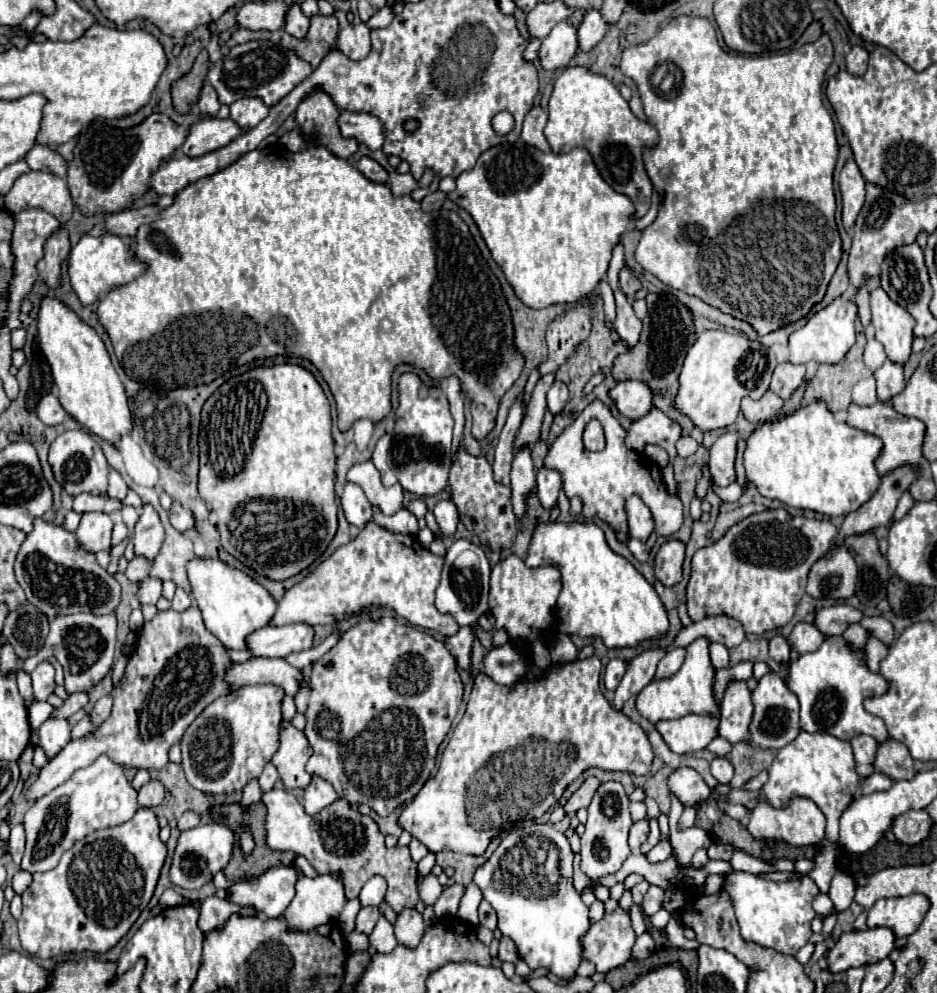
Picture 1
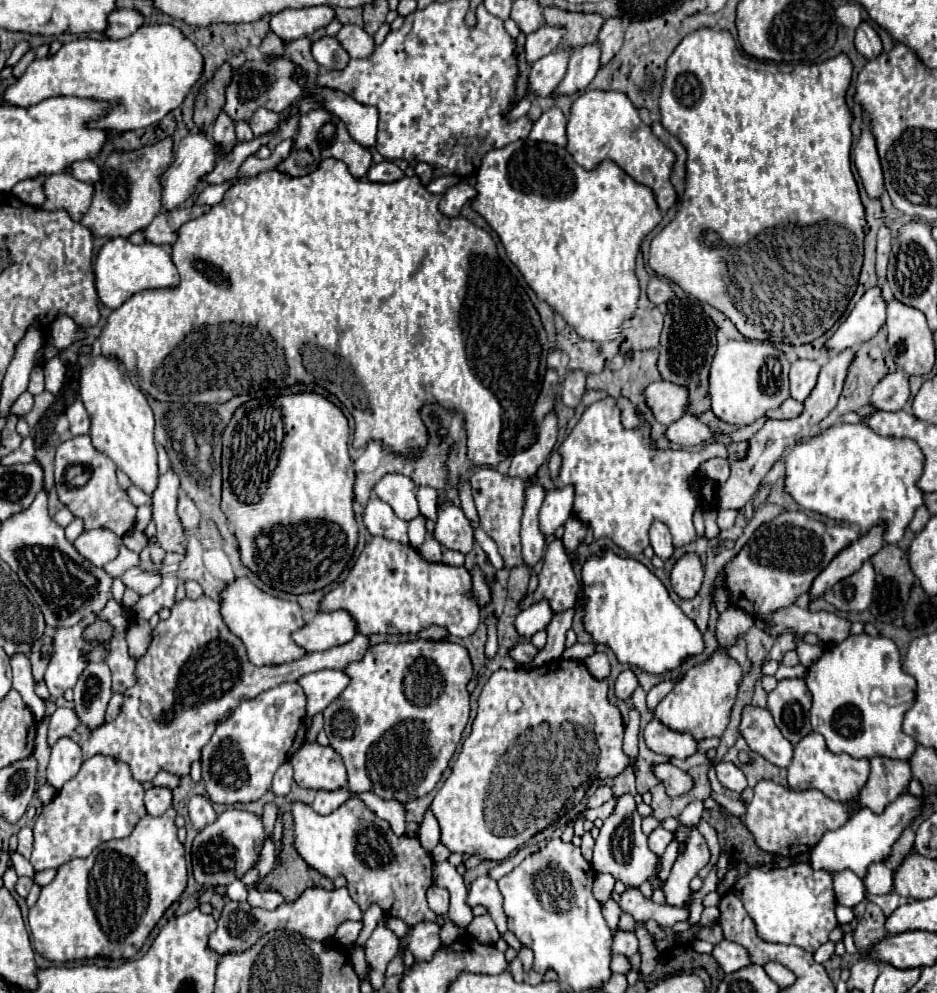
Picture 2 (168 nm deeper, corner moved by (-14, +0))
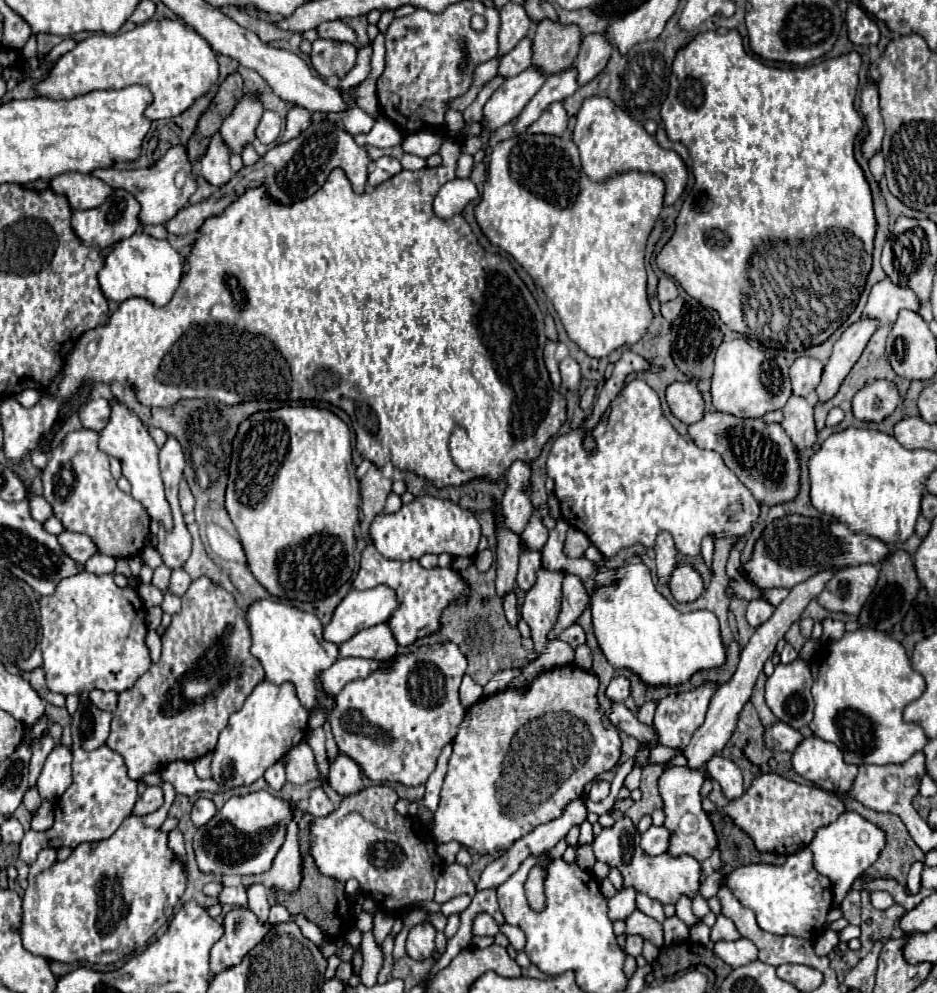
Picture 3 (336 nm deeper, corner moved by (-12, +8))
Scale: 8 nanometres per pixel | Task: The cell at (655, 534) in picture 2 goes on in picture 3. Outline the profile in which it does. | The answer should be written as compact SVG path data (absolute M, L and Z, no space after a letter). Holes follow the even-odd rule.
M668 532L658 534L654 552L656 552L656 576L658 576L660 582L668 582L674 568L678 566L678 562L676 562L678 550L676 550L674 540L672 540L672 536Z

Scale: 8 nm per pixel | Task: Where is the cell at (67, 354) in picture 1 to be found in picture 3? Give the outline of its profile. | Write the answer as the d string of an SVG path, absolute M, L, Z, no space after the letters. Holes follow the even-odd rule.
M116 400L110 402L110 406L112 406L112 414L110 414L106 428L100 432L100 448L106 454L116 456L120 460L122 474L132 484L132 492L130 492L132 498L138 500L146 508L146 512L150 514L152 520L156 520L158 524L162 524L170 532L172 530L172 512L170 512L170 504L166 502L164 484L160 478L158 446L154 444L146 426L140 422L140 418L132 410L128 410L124 404L120 404Z

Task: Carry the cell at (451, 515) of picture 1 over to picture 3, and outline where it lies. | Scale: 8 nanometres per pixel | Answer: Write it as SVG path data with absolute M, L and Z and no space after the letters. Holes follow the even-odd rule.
M432 496L414 498L414 502L402 506L396 514L378 514L370 528L376 550L388 560L418 560L424 554L450 554L452 558L472 558L480 540L480 522L470 510L464 510L448 500Z

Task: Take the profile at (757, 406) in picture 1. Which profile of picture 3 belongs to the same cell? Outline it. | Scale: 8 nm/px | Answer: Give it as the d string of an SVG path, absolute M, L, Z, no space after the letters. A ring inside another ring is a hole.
M790 396L786 406L782 408L784 412L784 422L782 426L786 428L790 440L800 448L812 448L816 444L816 426L814 426L814 416L812 416L812 406L806 398L800 396Z

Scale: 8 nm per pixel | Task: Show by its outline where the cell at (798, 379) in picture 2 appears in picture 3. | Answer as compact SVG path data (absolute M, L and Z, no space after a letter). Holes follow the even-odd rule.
M798 358L790 366L790 380L792 380L792 394L808 398L816 386L820 384L824 364L814 358Z

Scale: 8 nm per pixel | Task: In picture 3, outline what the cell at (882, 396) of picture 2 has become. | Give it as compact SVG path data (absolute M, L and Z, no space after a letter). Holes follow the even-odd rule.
M876 380L852 398L852 414L862 422L882 422L900 402L898 390L888 380Z

